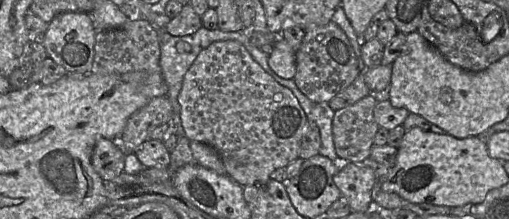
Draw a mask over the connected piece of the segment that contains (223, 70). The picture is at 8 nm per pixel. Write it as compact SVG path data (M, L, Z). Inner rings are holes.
M217 41L203 49L184 75L178 96L185 136L211 146L220 156L227 175L242 187L266 183L277 168L293 163L299 149L307 116L292 91L275 81L238 41Z

